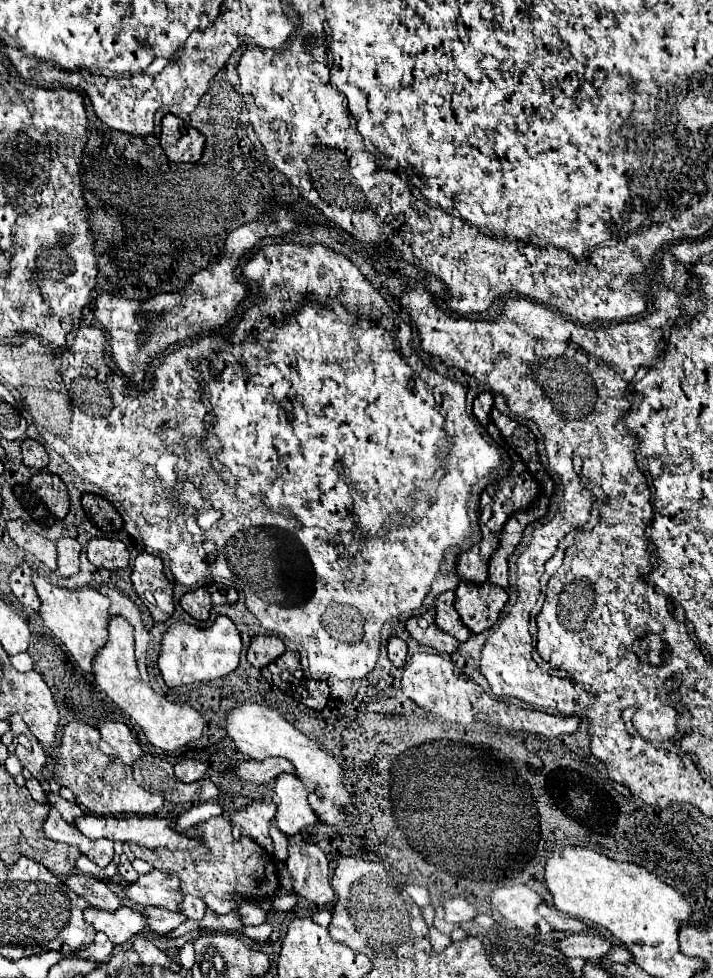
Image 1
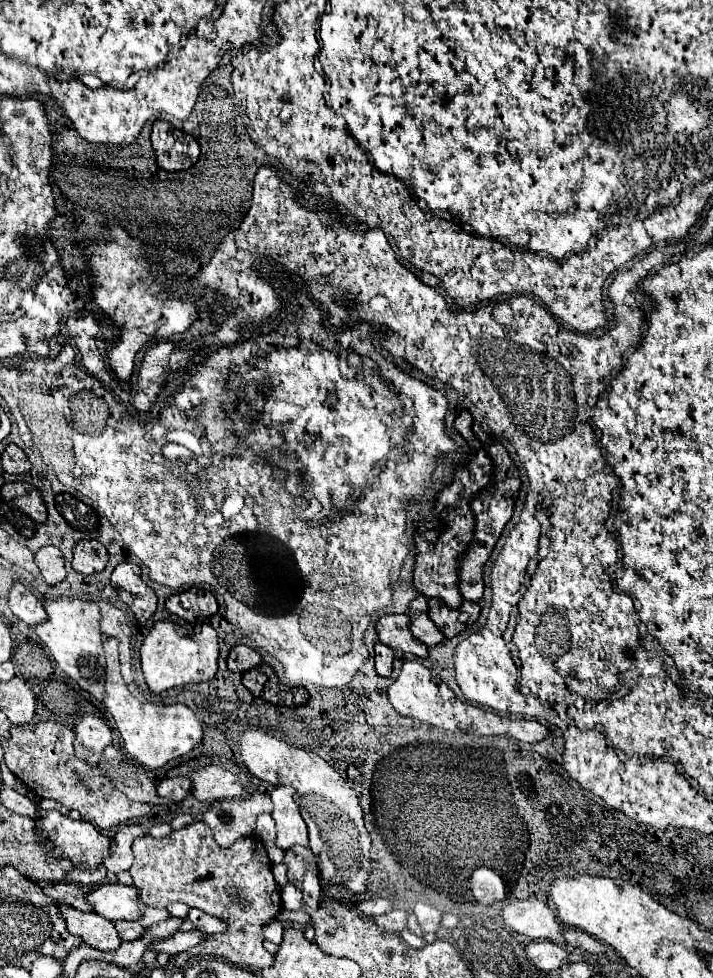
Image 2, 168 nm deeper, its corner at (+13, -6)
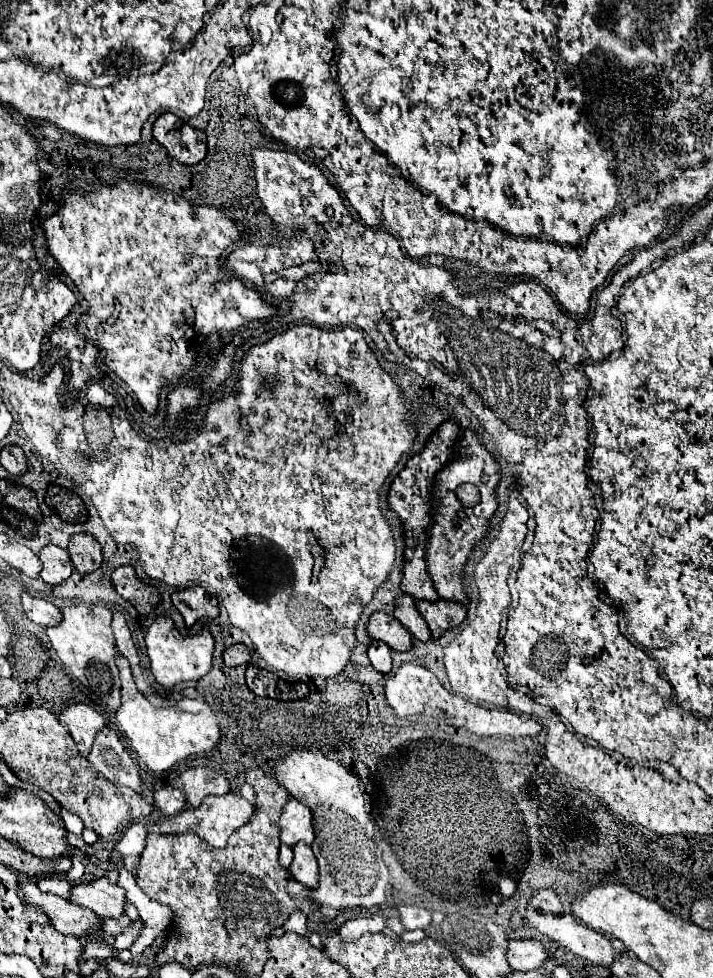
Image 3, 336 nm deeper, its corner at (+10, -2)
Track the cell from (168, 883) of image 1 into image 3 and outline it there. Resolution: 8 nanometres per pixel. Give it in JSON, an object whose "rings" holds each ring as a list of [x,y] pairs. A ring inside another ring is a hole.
{"rings":[[[101,877],[93,883],[75,885],[69,901],[85,909],[91,909],[101,919],[109,919],[109,917],[119,919],[121,915],[125,915],[127,897],[125,897],[125,889],[113,885],[107,877]]]}

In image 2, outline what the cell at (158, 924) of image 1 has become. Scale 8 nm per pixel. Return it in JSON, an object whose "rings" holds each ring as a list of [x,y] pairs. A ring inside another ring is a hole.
{"rings":[[[116,921],[114,925],[116,925],[122,941],[134,941],[144,933],[144,927],[138,921]]]}

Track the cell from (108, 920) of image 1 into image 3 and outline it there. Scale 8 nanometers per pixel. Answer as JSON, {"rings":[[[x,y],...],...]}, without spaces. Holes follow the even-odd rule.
{"rings":[[[23,879],[19,883],[19,889],[21,889],[21,897],[27,903],[43,907],[43,911],[49,915],[55,929],[63,935],[87,937],[91,931],[103,929],[103,919],[97,919],[97,915],[93,915],[89,909],[77,907],[75,903],[69,903],[53,893],[43,893],[29,879]]]}

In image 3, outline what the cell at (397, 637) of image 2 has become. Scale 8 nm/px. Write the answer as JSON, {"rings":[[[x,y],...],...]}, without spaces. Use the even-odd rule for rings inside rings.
{"rings":[[[373,613],[367,623],[367,631],[373,639],[387,643],[393,651],[409,651],[413,647],[413,635],[409,635],[389,613]]]}

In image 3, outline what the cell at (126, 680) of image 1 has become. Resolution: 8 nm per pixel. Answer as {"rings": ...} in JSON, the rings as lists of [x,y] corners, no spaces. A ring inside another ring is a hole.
{"rings":[[[117,653],[117,667],[121,677],[121,707],[117,709],[117,721],[121,731],[127,735],[131,747],[139,753],[145,765],[153,773],[163,773],[187,755],[203,753],[215,747],[219,739],[219,729],[215,723],[215,713],[201,699],[181,699],[173,707],[153,707],[135,687],[129,663]]]}

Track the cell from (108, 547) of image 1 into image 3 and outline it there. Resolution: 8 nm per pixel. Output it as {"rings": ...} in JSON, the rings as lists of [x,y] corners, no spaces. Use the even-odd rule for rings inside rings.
{"rings":[[[75,533],[69,541],[69,555],[79,573],[91,573],[101,567],[103,563],[103,551],[97,539],[89,533]]]}

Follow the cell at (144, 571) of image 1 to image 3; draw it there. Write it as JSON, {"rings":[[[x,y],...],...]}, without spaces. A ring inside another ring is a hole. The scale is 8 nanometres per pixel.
{"rings":[[[123,565],[115,569],[111,575],[111,581],[117,593],[123,599],[127,599],[141,615],[149,615],[153,607],[161,603],[161,595],[157,587],[143,583],[131,565]]]}

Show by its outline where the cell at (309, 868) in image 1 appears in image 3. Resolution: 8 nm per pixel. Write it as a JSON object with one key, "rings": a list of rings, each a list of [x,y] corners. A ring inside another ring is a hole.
{"rings":[[[297,843],[293,847],[293,853],[295,853],[295,859],[289,867],[291,875],[303,883],[307,889],[317,889],[319,885],[319,869],[317,869],[317,859],[311,851],[309,845],[305,843]]]}

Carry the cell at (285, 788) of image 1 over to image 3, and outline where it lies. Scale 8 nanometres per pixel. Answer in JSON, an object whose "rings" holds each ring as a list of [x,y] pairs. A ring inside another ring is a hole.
{"rings":[[[289,797],[283,807],[279,827],[281,827],[283,845],[293,847],[297,841],[305,841],[307,845],[313,843],[315,835],[313,835],[313,825],[311,825],[311,811],[309,807],[305,807],[293,797]]]}

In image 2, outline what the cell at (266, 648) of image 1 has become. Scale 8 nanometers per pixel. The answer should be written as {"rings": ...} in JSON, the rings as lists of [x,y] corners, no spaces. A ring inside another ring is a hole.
{"rings":[[[236,645],[236,647],[232,647],[226,663],[228,663],[230,671],[244,673],[244,671],[248,671],[252,667],[258,667],[262,663],[262,657],[260,657],[258,651],[250,649],[246,645]]]}

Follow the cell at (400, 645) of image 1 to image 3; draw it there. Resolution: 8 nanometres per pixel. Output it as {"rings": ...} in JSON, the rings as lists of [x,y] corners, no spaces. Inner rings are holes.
{"rings":[[[373,641],[369,645],[369,661],[373,663],[373,667],[379,671],[379,673],[389,673],[391,667],[393,667],[393,661],[391,661],[391,649],[381,643],[381,641]]]}

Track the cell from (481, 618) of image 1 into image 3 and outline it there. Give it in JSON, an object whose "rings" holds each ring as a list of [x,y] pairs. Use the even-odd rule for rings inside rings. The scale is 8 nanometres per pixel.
{"rings":[[[439,599],[435,603],[419,601],[417,609],[423,615],[423,619],[427,621],[427,625],[431,629],[431,635],[435,639],[439,639],[447,629],[453,629],[453,627],[461,625],[467,617],[467,607],[465,605],[449,603],[445,599]]]}

